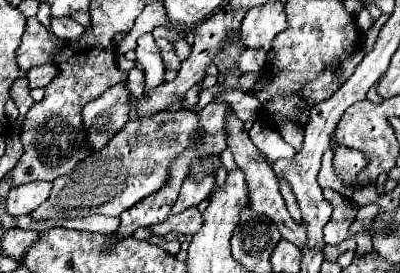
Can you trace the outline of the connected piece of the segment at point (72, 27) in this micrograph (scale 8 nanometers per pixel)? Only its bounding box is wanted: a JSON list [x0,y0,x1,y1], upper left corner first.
[51,18,85,40]

